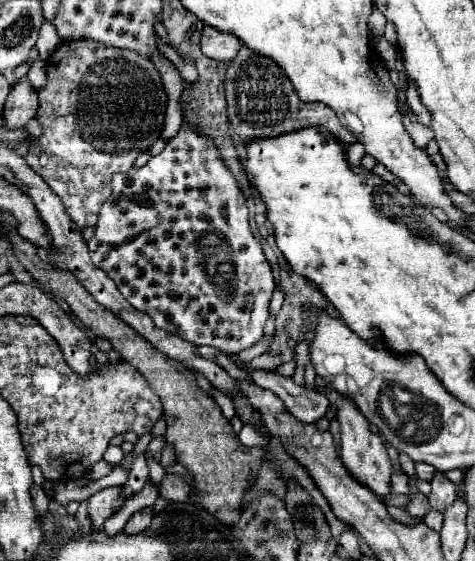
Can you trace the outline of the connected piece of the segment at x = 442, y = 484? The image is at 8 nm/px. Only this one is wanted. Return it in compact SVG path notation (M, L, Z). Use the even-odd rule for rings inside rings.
M438 472L430 484L432 484L432 494L430 494L432 508L448 508L456 500L456 486L444 474Z

